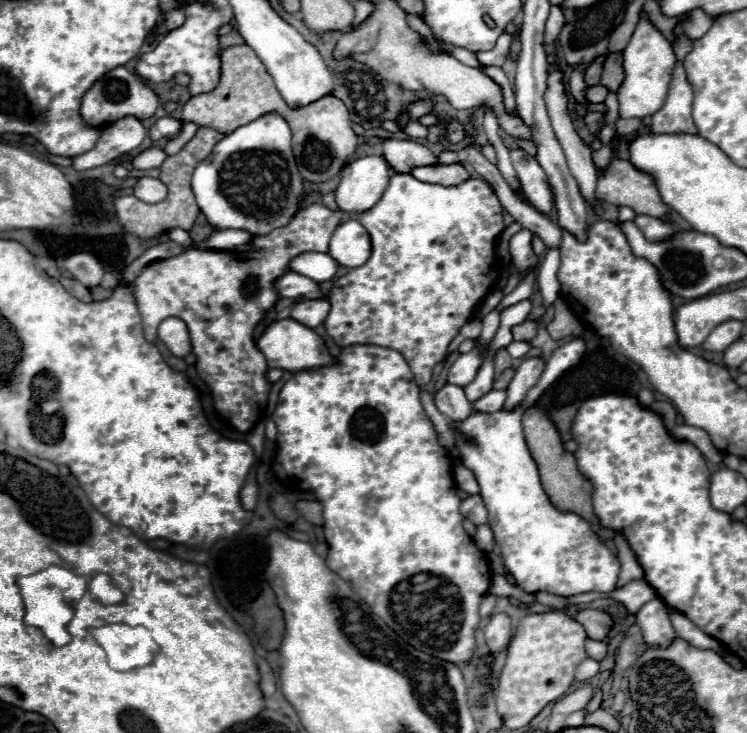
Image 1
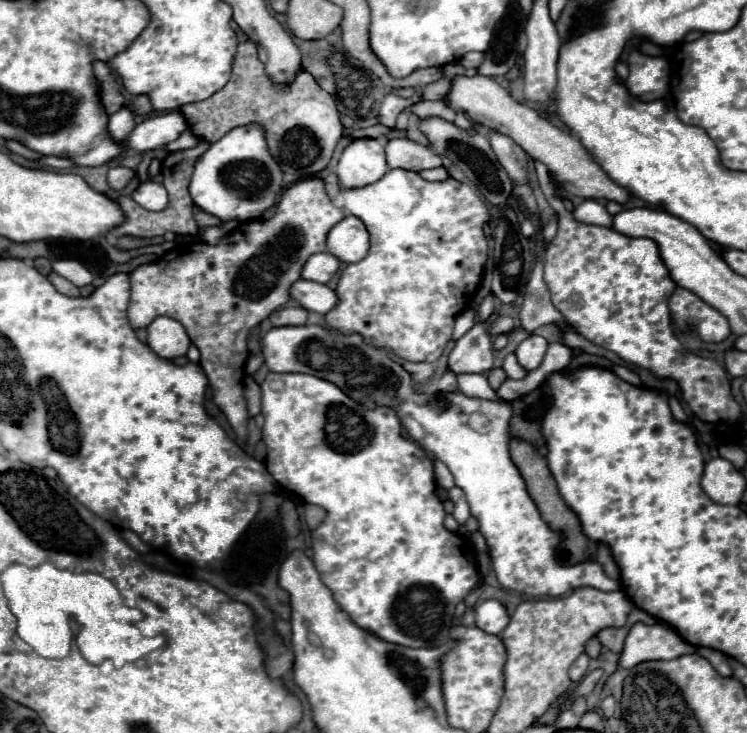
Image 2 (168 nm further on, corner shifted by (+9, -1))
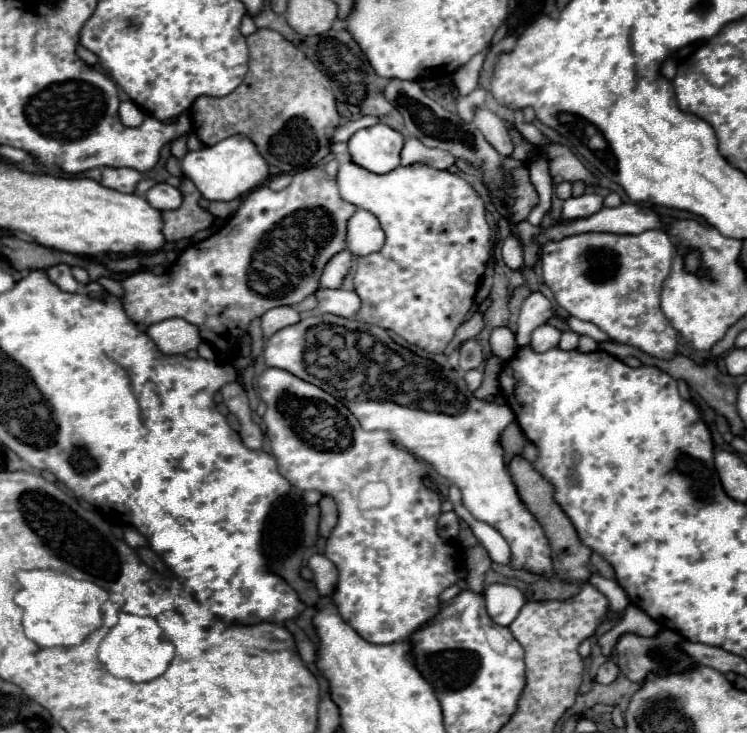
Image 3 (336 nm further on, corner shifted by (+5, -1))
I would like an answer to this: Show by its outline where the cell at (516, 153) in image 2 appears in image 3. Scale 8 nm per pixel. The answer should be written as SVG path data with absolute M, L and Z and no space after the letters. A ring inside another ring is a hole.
M477 110L473 122L483 130L483 136L491 146L501 154L501 156L511 156L513 154L513 140L509 134L509 128L501 118L497 118L491 110Z

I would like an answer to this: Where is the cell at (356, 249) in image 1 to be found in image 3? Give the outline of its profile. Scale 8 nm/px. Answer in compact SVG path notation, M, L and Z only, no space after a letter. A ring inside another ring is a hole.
M357 210L347 222L347 248L353 256L367 256L377 252L385 242L379 220L367 212Z

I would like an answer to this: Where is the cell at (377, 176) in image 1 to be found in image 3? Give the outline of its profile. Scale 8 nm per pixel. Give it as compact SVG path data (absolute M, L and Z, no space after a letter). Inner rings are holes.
M387 124L357 130L349 138L351 162L373 174L387 174L399 166L399 150L403 148L403 140L405 138Z

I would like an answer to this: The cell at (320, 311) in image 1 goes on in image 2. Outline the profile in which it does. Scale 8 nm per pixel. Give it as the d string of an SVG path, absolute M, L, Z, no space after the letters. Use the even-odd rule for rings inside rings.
M287 306L281 310L275 310L269 316L273 326L299 326L305 324L307 320L307 310L305 308L297 308L297 306Z

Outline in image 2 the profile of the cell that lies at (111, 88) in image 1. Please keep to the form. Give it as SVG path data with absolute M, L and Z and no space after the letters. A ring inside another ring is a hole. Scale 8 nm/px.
M95 60L93 62L93 72L101 84L101 102L107 110L107 114L113 114L117 112L125 102L123 102L123 94L119 90L119 84L115 82L115 78L111 76L109 72L109 66L105 62L99 62Z

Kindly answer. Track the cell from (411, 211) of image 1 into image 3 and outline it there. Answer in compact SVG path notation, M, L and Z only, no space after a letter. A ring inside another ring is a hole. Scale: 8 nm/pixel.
M345 158L339 166L337 184L341 198L375 214L385 232L383 248L357 260L357 272L353 278L355 292L361 298L357 320L393 330L409 344L419 346L425 352L441 354L451 342L455 330L465 322L465 316L473 306L479 278L483 276L491 254L491 230L485 220L483 198L461 176L423 164L411 164L405 168L397 166L387 174L371 174Z

